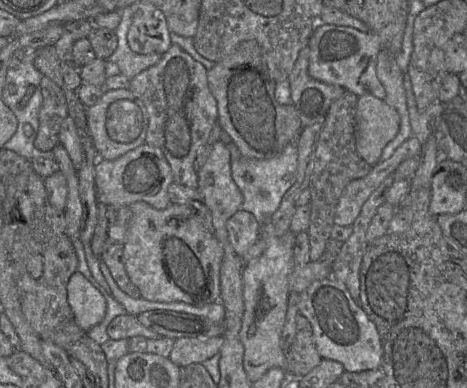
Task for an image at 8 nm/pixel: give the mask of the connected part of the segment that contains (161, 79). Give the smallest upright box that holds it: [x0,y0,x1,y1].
[129,44,218,189]

